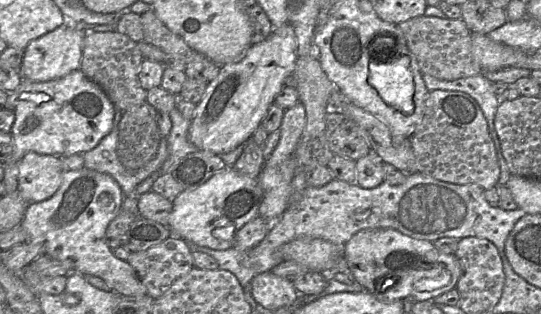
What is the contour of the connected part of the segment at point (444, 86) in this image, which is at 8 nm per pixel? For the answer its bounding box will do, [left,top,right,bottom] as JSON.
[422,73,511,186]

